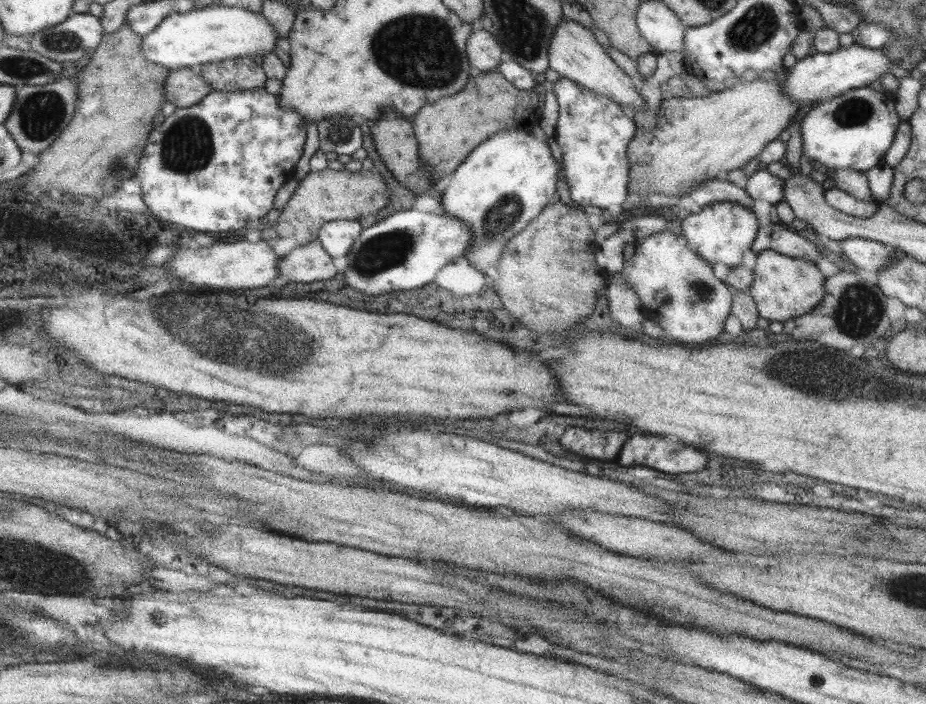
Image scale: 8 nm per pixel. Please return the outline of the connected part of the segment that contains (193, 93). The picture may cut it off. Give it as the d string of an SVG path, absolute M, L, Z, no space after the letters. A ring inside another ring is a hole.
M188 67L169 70L162 82L164 100L177 108L197 104L210 90L210 86L198 75L196 69Z

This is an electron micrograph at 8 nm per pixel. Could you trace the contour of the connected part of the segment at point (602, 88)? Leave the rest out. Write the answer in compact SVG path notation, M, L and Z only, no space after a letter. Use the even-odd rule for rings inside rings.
M561 17L550 38L547 54L548 68L555 70L560 77L568 78L589 90L606 96L627 112L636 112L637 109L644 107L643 91L635 90L631 86L630 78L617 64L613 63L587 27L567 17Z

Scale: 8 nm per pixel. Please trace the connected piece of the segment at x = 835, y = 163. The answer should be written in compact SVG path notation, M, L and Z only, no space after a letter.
M870 87L853 88L839 96L820 100L805 114L799 124L802 154L826 168L863 173L882 164L882 156L900 122L895 116L893 102L885 94Z

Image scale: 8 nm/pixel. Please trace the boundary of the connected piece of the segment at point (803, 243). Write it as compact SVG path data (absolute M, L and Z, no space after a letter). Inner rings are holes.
M770 222L757 230L751 251L757 254L763 249L771 249L785 256L804 258L813 265L822 256L813 242L805 240L803 236L799 236L794 230L781 223Z

